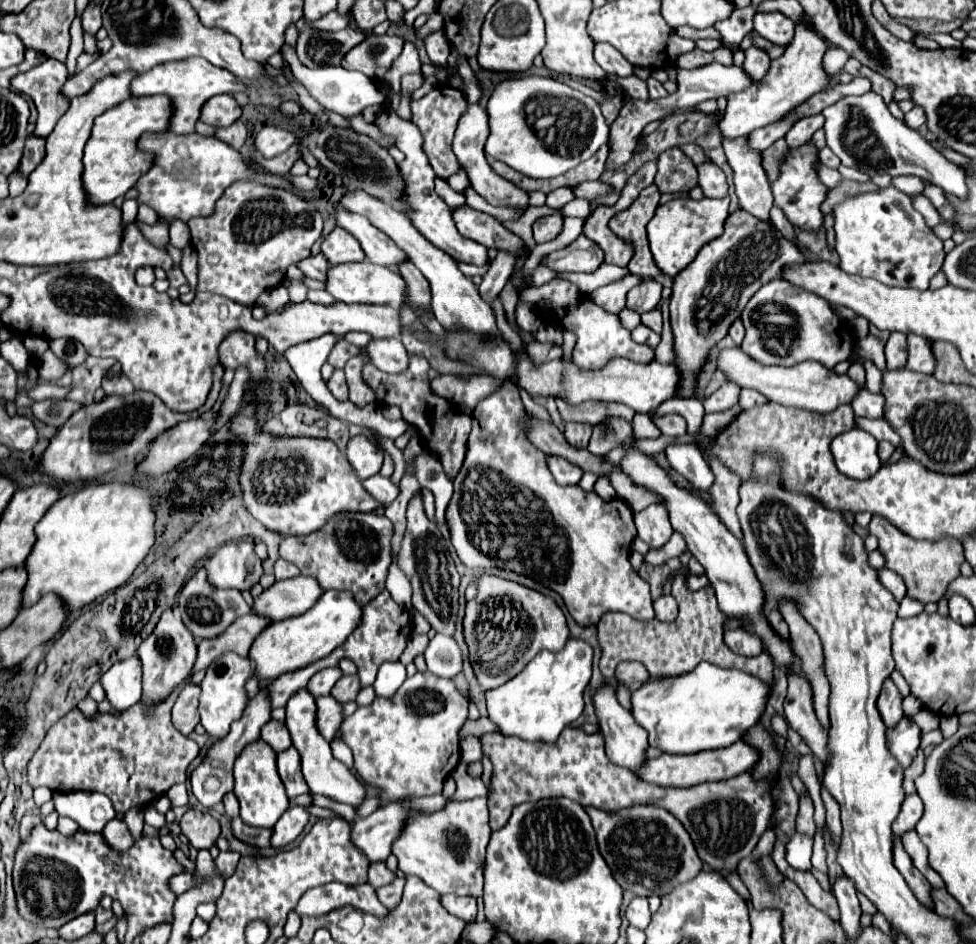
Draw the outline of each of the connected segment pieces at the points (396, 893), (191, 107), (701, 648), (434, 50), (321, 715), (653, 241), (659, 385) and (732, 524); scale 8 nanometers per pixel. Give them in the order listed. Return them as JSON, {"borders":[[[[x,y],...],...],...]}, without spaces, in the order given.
{"borders":[[[[397,876],[391,884],[387,884],[387,886],[383,886],[383,888],[377,888],[377,896],[379,896],[379,900],[383,902],[383,906],[387,906],[389,910],[397,908],[399,902],[401,902],[403,886],[405,886],[405,878]]],[[[189,58],[179,62],[165,62],[155,68],[151,68],[145,74],[139,74],[131,82],[131,96],[153,96],[153,94],[165,94],[171,100],[173,114],[169,120],[169,130],[175,134],[191,134],[195,130],[195,122],[199,118],[201,106],[215,94],[235,94],[245,90],[245,86],[239,82],[237,76],[231,72],[213,66],[211,62],[205,62],[203,58]]],[[[679,572],[673,576],[671,592],[681,592],[681,612],[675,622],[661,622],[661,620],[645,622],[645,620],[629,618],[627,614],[621,612],[609,612],[601,616],[597,624],[597,642],[601,646],[599,668],[603,678],[613,678],[617,664],[625,660],[643,662],[651,676],[679,676],[691,672],[699,662],[707,660],[721,668],[745,670],[753,676],[763,678],[763,682],[771,686],[773,682],[771,660],[753,662],[745,656],[737,656],[723,642],[723,622],[727,620],[727,616],[717,608],[717,600],[711,586],[705,586],[701,590],[689,590],[687,572]]],[[[437,30],[425,38],[425,48],[433,64],[447,68],[447,58],[449,58],[449,40],[445,38],[445,30]]],[[[331,694],[317,698],[317,726],[325,740],[333,740],[343,722],[343,704],[337,704]]],[[[673,198],[671,202],[661,204],[655,210],[655,218],[647,224],[649,244],[651,244],[651,252],[653,252],[657,266],[669,276],[675,276],[685,266],[689,266],[689,262],[693,262],[697,252],[709,240],[715,240],[717,236],[721,236],[725,218],[729,216],[727,208],[729,208],[729,200],[725,200],[725,198],[721,198],[721,200],[715,200],[715,198],[703,198],[703,200]]],[[[523,352],[517,364],[517,382],[529,392],[539,396],[559,396],[569,400],[569,404],[581,404],[587,400],[605,400],[605,402],[623,402],[635,412],[651,412],[661,402],[675,396],[679,374],[673,364],[659,364],[657,360],[649,364],[637,364],[627,358],[613,358],[601,370],[579,370],[575,364],[565,364],[561,360],[551,360],[533,368],[527,354]]],[[[705,458],[709,468],[713,470],[713,474],[717,476],[717,484],[715,488],[709,490],[709,494],[717,500],[717,508],[721,520],[725,522],[725,526],[731,532],[741,532],[739,522],[737,522],[737,506],[739,506],[739,484],[741,480],[737,478],[737,474],[733,474],[733,470],[725,470],[725,466],[721,466],[721,462],[713,462],[713,458]]]]}

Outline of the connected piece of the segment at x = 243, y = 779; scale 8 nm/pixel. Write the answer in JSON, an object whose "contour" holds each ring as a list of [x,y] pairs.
{"contour":[[[257,740],[257,742],[245,746],[235,762],[235,796],[241,804],[241,818],[249,826],[271,828],[281,818],[281,814],[289,808],[289,798],[285,794],[285,786],[277,774],[275,756],[277,754],[273,752],[273,748],[267,742]]]}

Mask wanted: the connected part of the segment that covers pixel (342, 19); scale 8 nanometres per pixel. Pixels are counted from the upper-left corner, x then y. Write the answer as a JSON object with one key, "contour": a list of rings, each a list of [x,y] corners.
{"contour":[[[333,10],[333,12],[325,14],[325,18],[319,18],[317,22],[307,22],[307,26],[313,26],[315,30],[331,30],[331,32],[335,32],[335,30],[347,28],[347,16],[341,16],[341,14],[337,14]]]}

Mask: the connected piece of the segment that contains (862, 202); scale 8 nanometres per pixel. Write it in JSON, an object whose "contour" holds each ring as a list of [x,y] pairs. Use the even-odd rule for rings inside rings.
{"contour":[[[895,186],[879,192],[859,194],[841,202],[833,214],[837,234],[835,250],[841,260],[841,270],[863,278],[875,278],[887,286],[915,286],[921,290],[929,288],[929,280],[945,260],[943,242],[925,224],[923,216],[913,210],[907,194],[895,190]]]}

